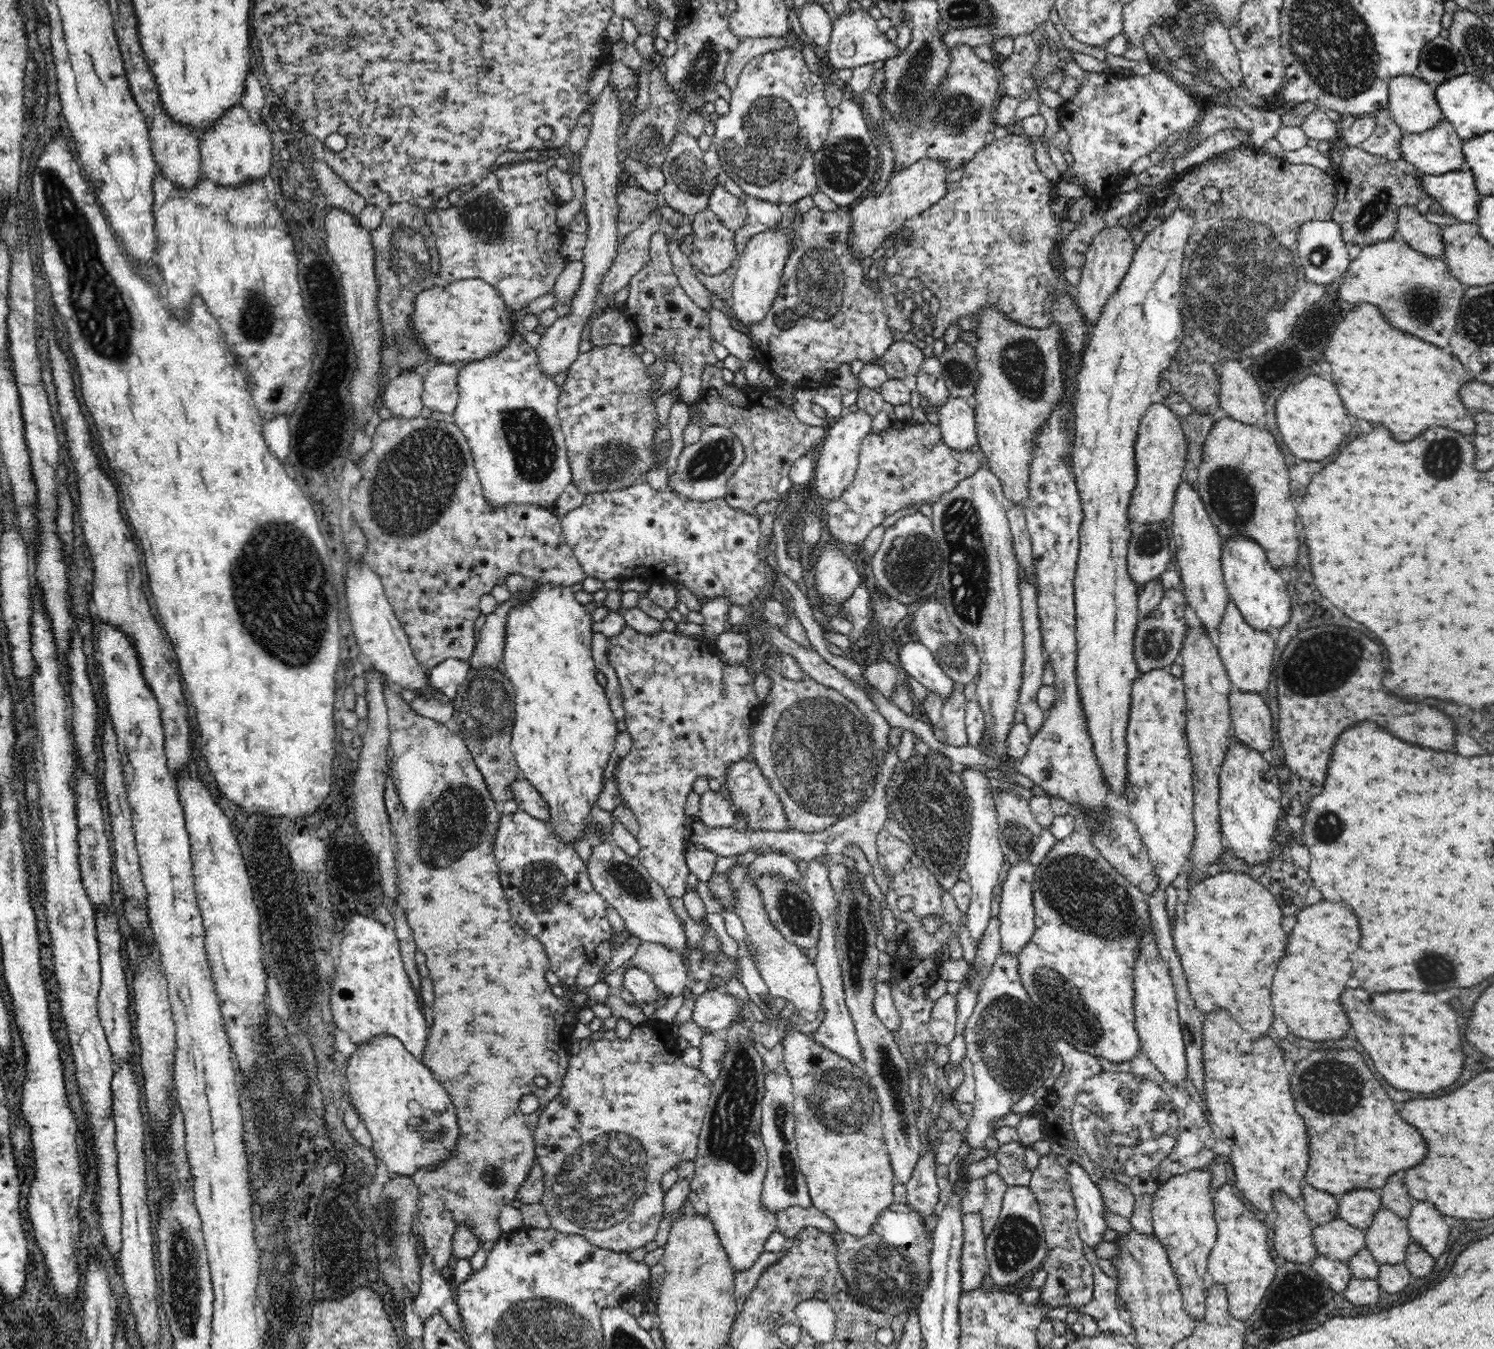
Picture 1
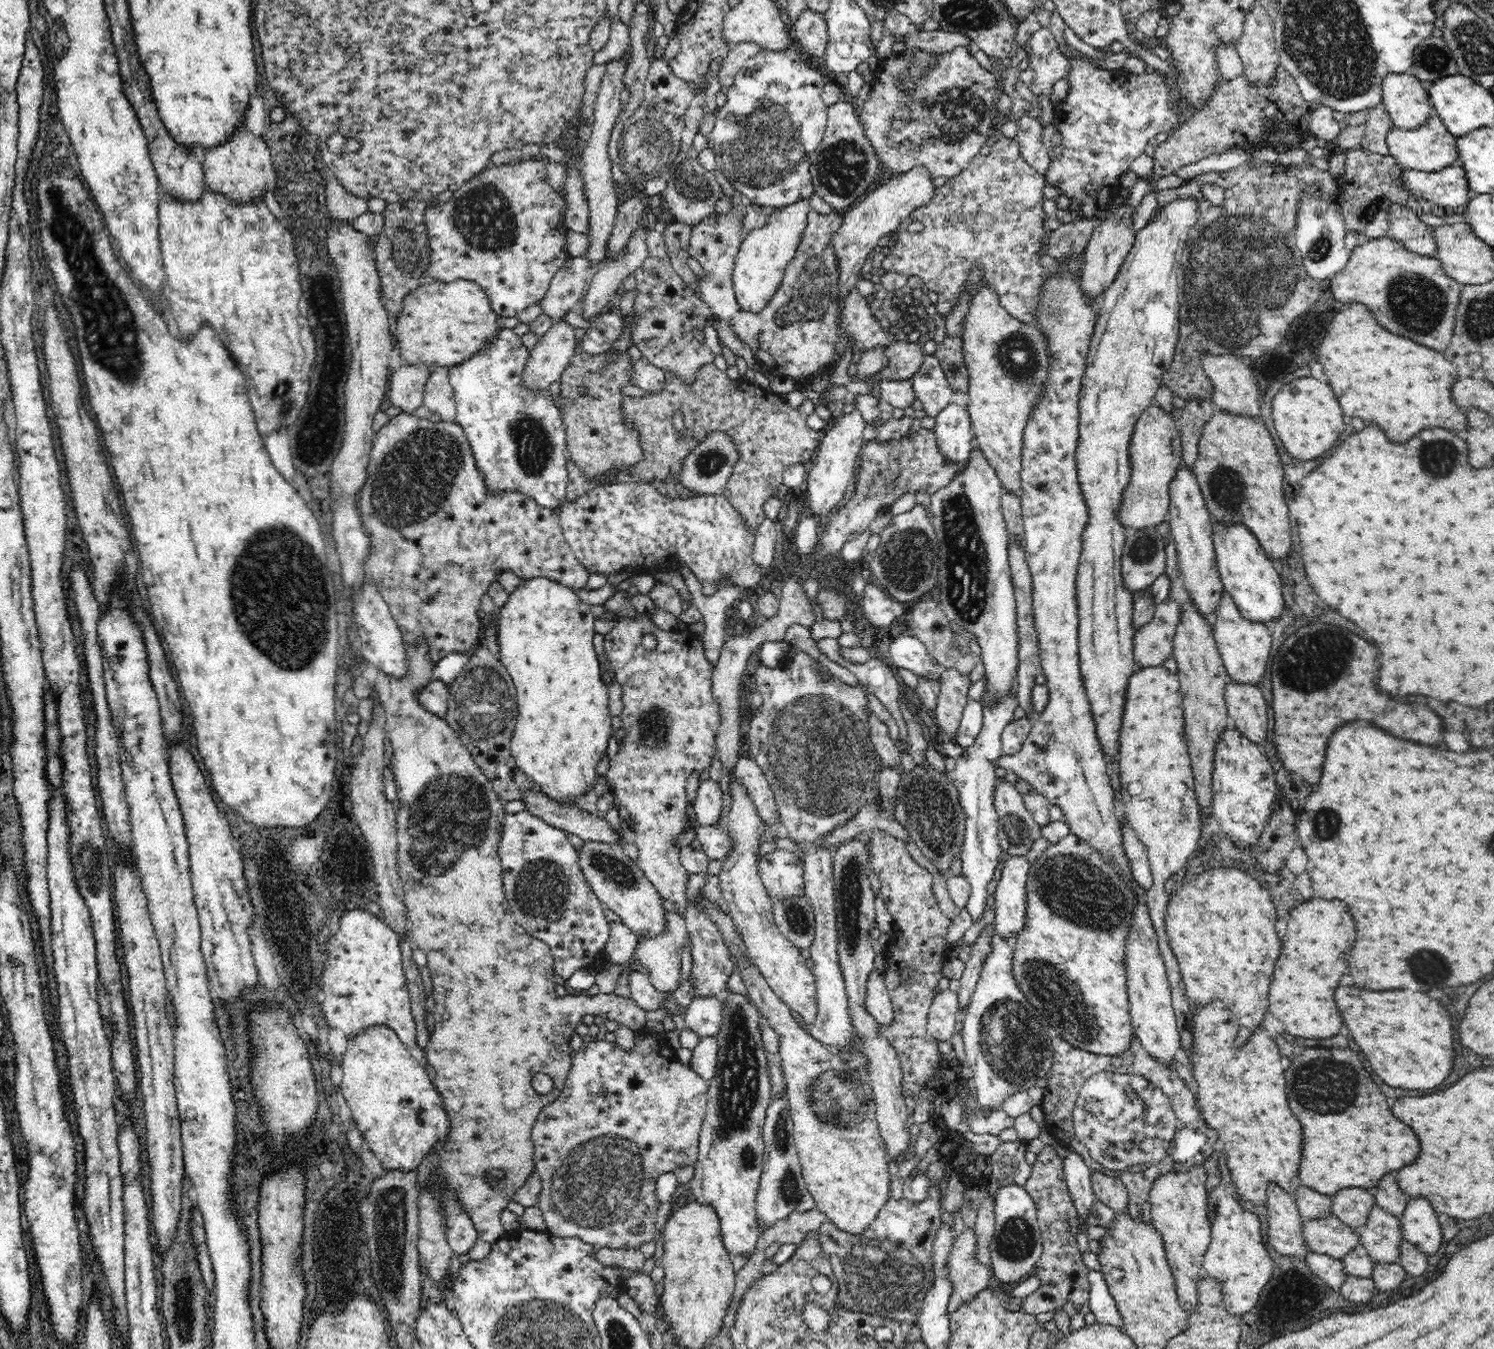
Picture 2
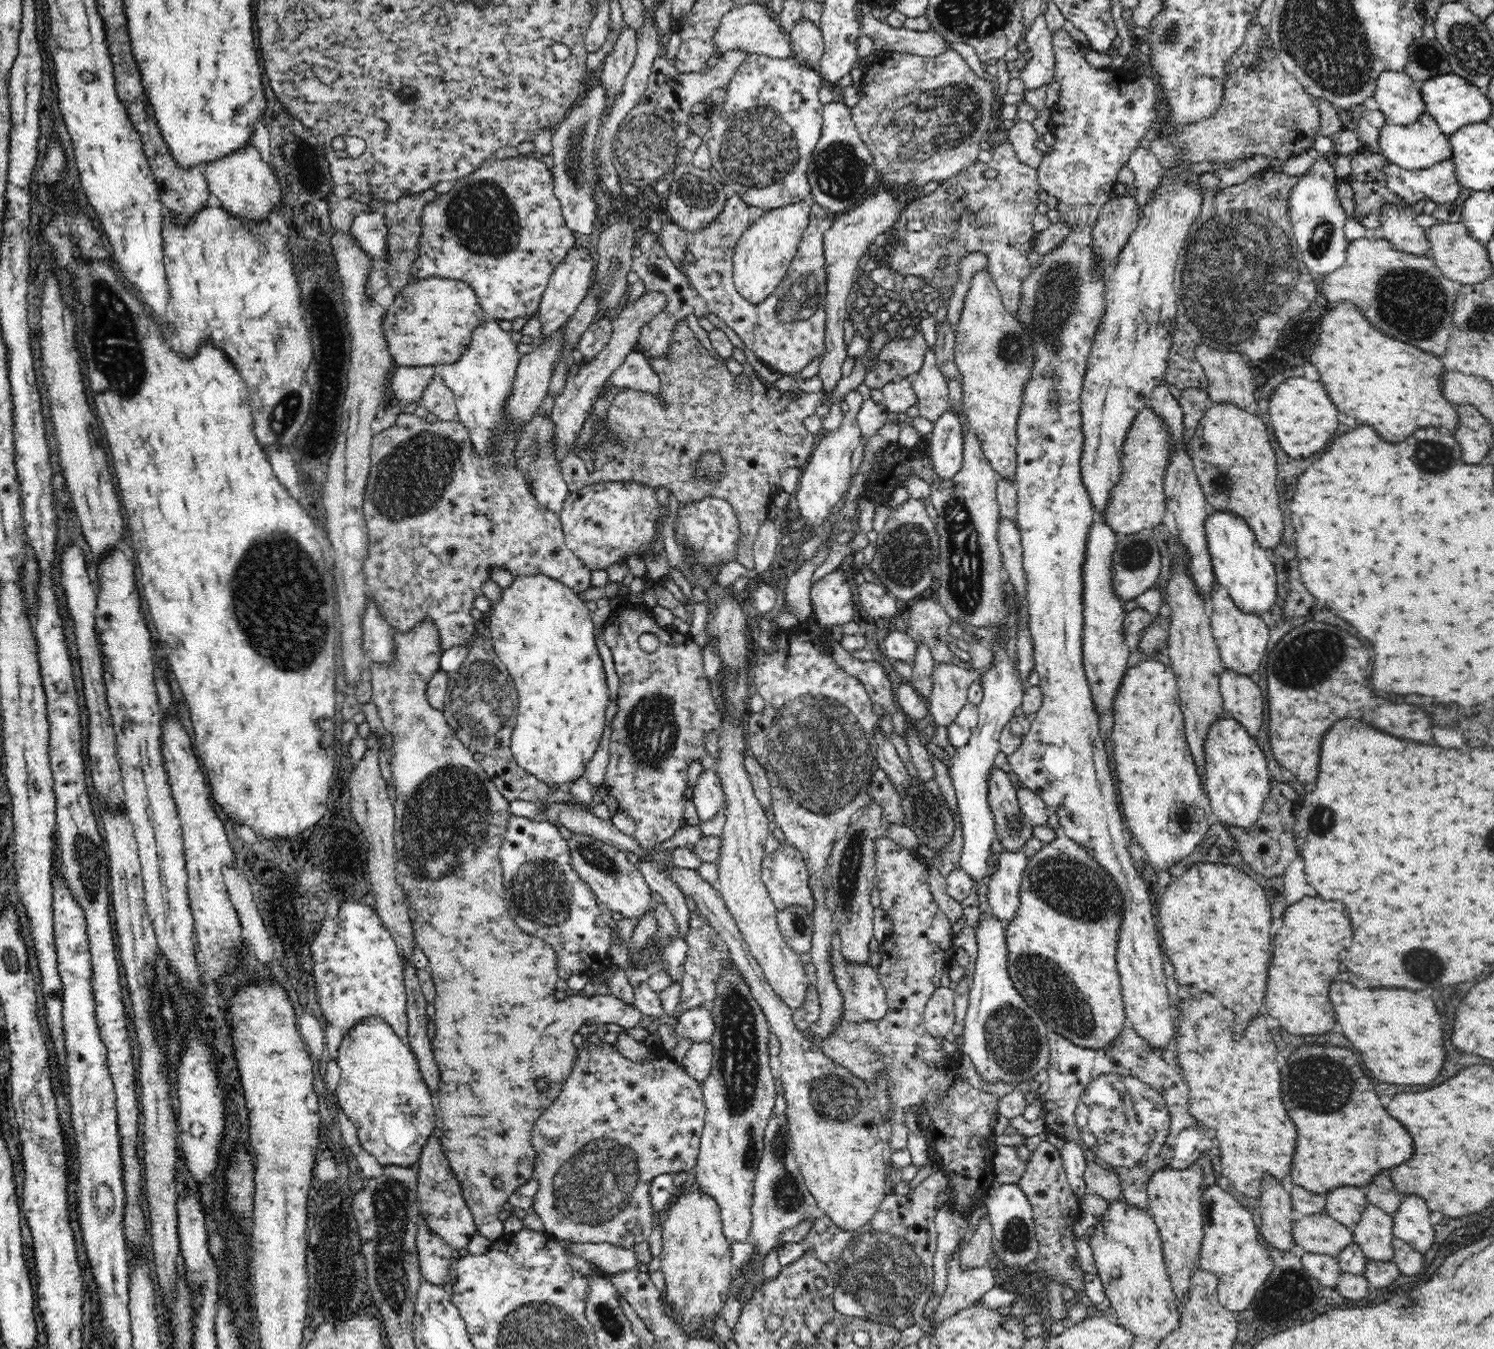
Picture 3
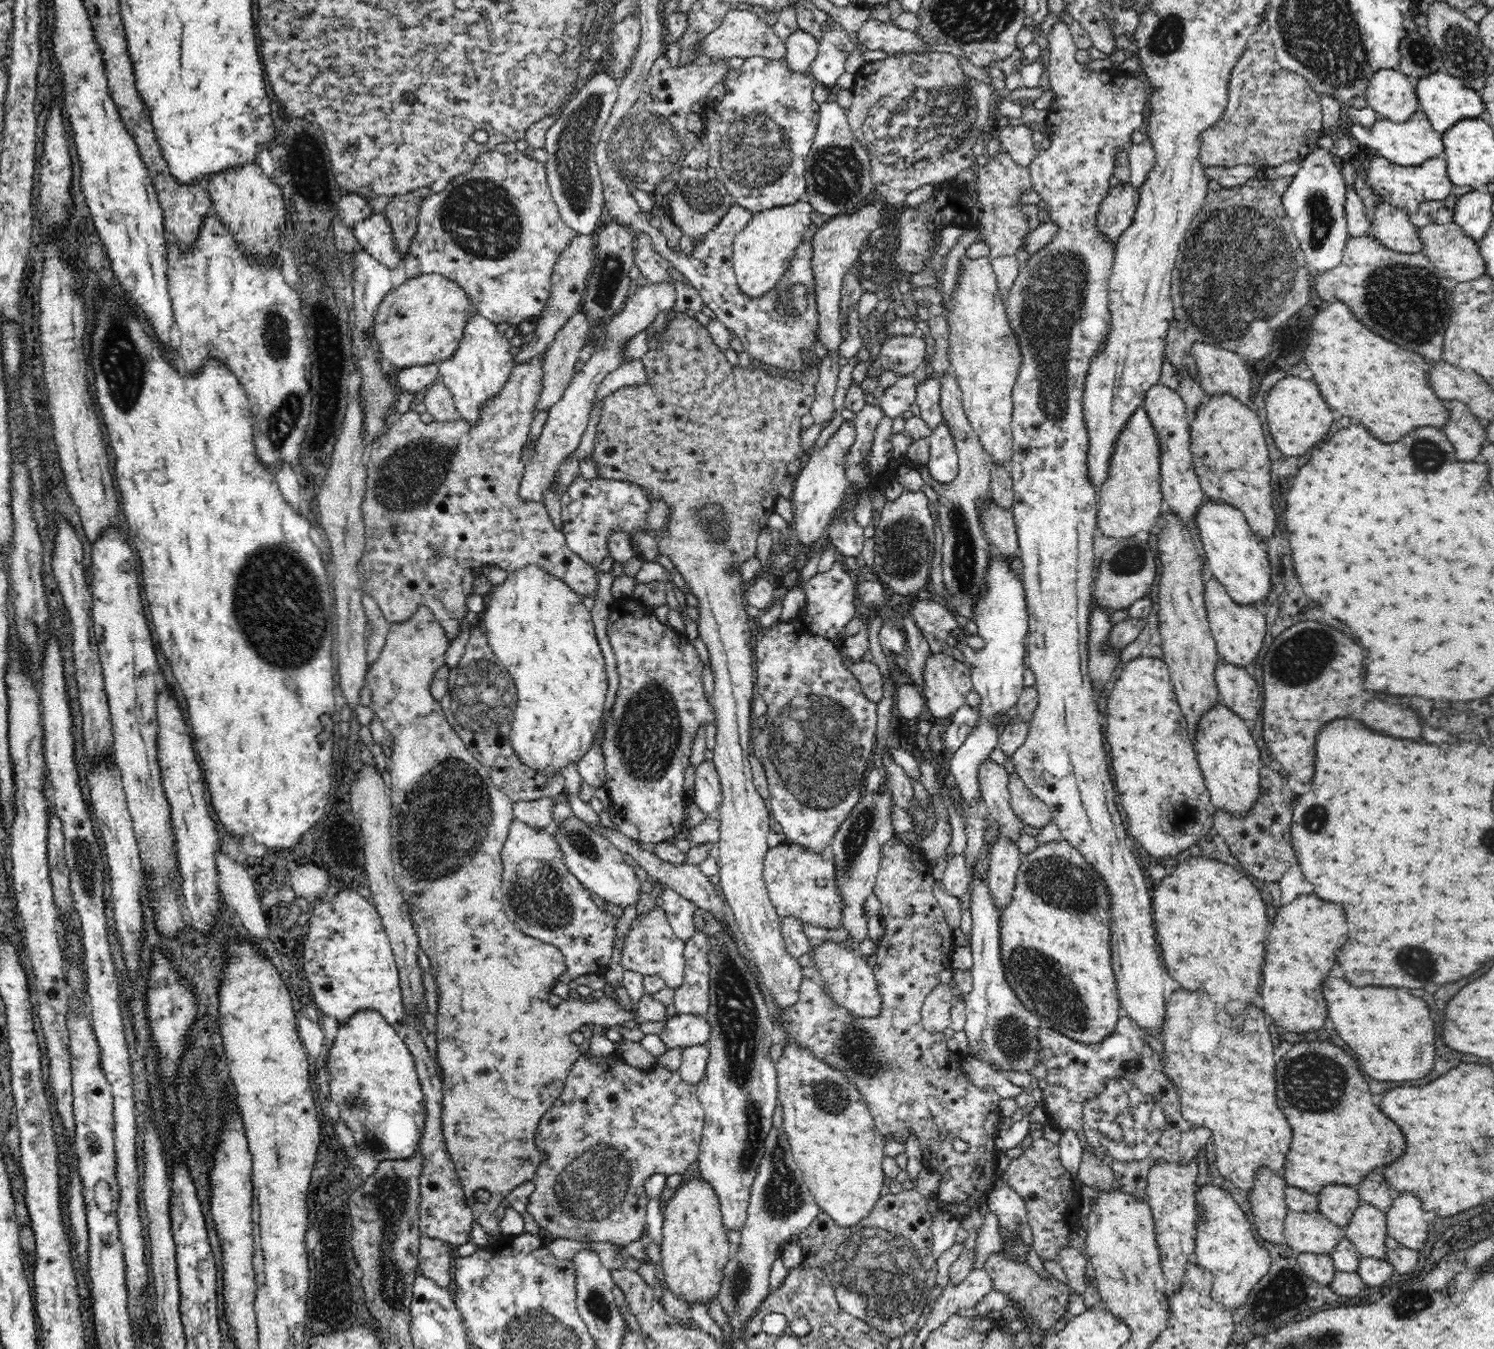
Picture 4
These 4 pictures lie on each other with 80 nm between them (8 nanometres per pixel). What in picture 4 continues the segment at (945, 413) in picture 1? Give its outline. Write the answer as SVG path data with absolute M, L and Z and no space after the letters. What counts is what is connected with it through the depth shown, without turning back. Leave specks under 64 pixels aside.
M946 424L938 425L927 437L930 445L930 456L926 464L934 480L948 484L959 473L959 462L954 441Z

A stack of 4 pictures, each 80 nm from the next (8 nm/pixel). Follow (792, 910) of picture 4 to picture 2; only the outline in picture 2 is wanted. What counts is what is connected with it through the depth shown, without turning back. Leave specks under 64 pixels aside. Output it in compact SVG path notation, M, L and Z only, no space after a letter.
M776 849L759 858L757 867L758 874L761 875L768 894L775 900L788 900L788 898L794 897L802 897L802 900L806 900L803 862L795 853L784 849Z

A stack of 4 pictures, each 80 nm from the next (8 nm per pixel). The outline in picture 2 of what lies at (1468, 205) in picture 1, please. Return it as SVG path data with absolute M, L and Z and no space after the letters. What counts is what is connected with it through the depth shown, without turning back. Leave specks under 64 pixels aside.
M1450 164L1436 171L1403 169L1395 180L1403 192L1412 196L1425 198L1427 201L1442 208L1451 208L1454 213L1466 212L1471 196L1468 196L1467 179L1463 178L1463 170L1459 164Z

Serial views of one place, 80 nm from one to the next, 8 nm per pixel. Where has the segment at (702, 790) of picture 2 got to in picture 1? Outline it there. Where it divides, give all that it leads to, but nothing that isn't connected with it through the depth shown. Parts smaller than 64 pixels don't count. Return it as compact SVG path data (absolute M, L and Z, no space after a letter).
M710 789L700 796L700 821L710 828L732 827L735 824L734 811L721 793Z

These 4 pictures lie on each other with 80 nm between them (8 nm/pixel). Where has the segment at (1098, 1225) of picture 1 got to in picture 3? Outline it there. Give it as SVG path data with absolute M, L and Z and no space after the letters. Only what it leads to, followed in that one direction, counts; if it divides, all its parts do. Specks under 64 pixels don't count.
M1066 1140L1060 1154L1072 1193L1080 1198L1087 1192L1087 1185L1084 1181L1087 1161L1084 1153L1077 1142Z

